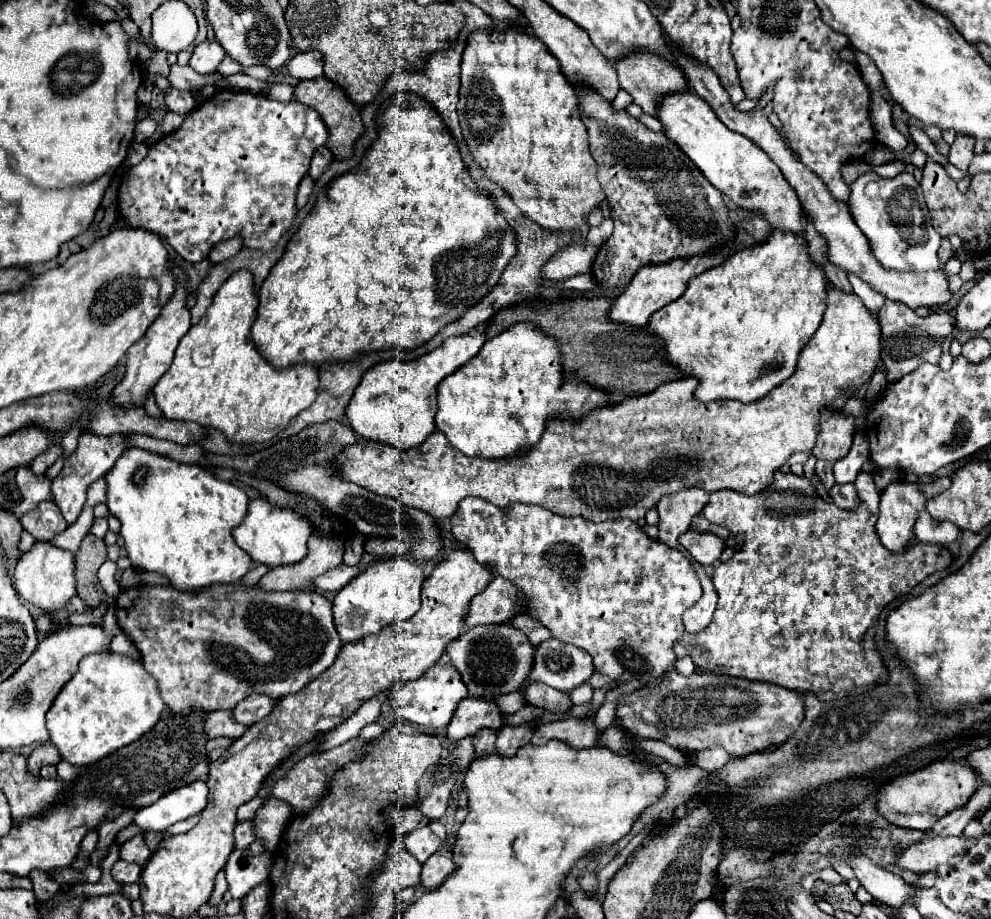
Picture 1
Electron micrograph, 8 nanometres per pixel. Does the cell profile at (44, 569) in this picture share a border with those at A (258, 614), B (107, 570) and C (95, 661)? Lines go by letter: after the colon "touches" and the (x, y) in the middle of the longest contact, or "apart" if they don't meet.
A: apart
B: apart
C: apart

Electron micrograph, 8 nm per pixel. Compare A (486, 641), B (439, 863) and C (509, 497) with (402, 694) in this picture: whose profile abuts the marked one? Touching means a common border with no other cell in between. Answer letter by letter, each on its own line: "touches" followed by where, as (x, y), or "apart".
A: touches (459, 675)
B: apart
C: apart

